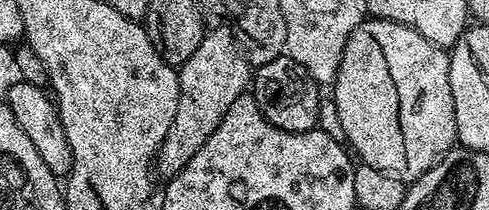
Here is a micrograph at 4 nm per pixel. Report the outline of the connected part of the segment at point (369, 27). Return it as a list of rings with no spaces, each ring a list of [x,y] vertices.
[[[378,18],[364,19],[363,23],[357,26],[357,30],[353,30],[353,34],[349,38],[349,42],[345,46],[345,54],[341,58],[341,66],[339,73],[335,76],[333,85],[333,99],[337,106],[337,114],[341,117],[341,127],[345,129],[347,135],[347,144],[353,149],[354,155],[358,157],[362,163],[373,166],[377,170],[387,172],[390,176],[404,182],[414,182],[423,177],[427,171],[435,164],[438,164],[452,148],[456,147],[457,137],[455,134],[455,107],[453,106],[453,94],[449,86],[449,66],[451,65],[450,55],[438,44],[429,42],[421,34],[417,34],[417,30],[407,28],[403,24],[398,24],[392,20],[381,20]]]

